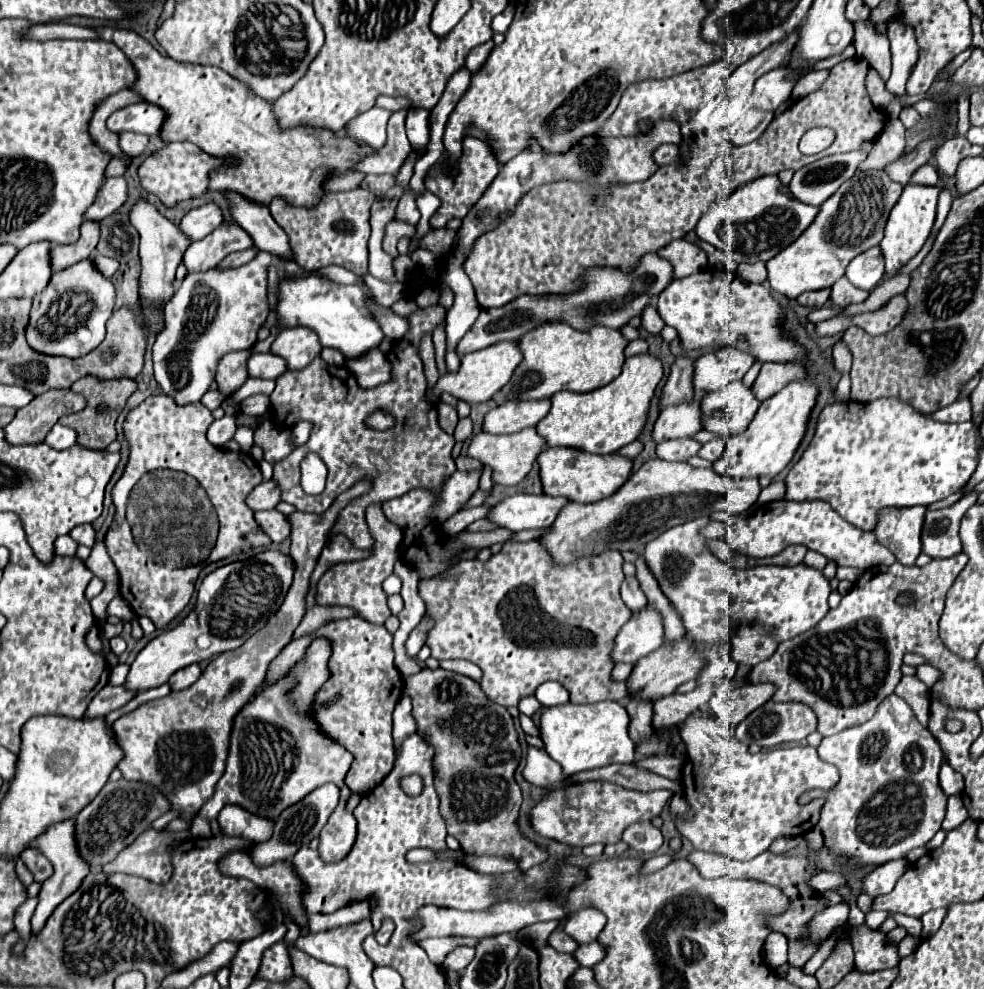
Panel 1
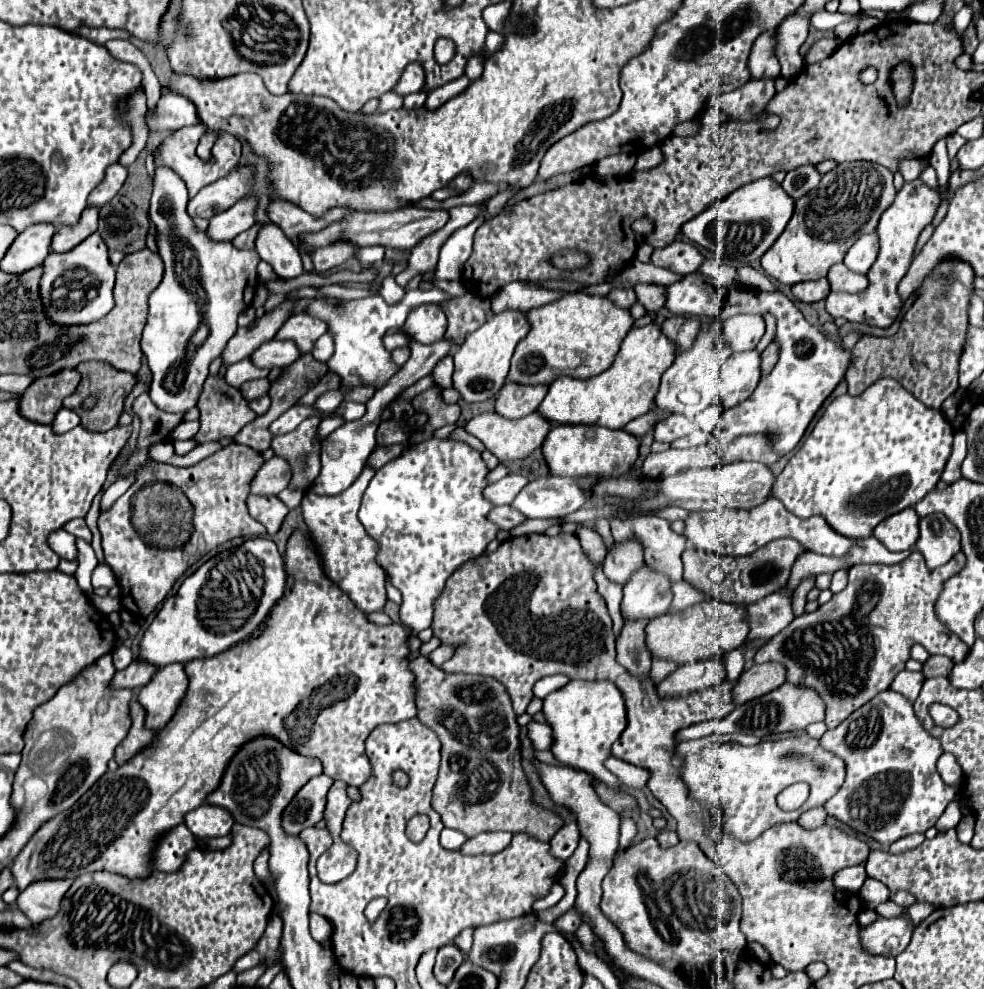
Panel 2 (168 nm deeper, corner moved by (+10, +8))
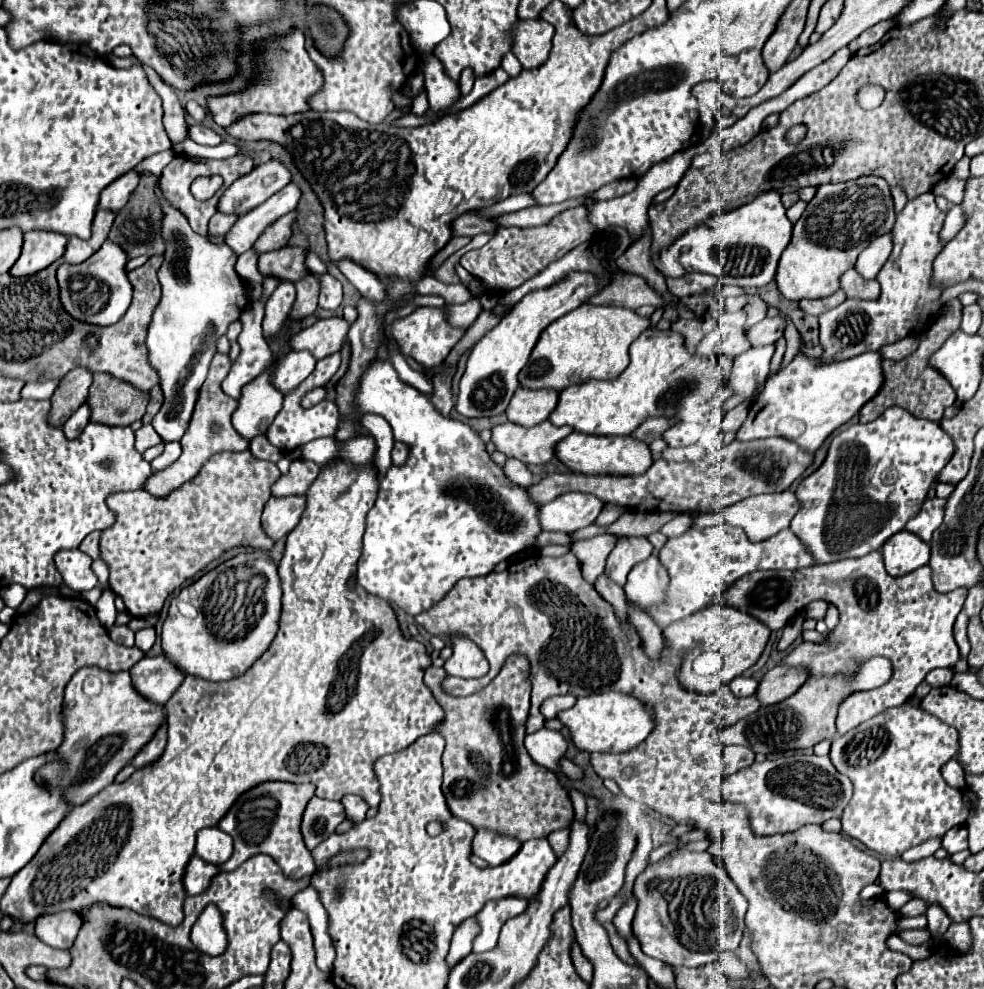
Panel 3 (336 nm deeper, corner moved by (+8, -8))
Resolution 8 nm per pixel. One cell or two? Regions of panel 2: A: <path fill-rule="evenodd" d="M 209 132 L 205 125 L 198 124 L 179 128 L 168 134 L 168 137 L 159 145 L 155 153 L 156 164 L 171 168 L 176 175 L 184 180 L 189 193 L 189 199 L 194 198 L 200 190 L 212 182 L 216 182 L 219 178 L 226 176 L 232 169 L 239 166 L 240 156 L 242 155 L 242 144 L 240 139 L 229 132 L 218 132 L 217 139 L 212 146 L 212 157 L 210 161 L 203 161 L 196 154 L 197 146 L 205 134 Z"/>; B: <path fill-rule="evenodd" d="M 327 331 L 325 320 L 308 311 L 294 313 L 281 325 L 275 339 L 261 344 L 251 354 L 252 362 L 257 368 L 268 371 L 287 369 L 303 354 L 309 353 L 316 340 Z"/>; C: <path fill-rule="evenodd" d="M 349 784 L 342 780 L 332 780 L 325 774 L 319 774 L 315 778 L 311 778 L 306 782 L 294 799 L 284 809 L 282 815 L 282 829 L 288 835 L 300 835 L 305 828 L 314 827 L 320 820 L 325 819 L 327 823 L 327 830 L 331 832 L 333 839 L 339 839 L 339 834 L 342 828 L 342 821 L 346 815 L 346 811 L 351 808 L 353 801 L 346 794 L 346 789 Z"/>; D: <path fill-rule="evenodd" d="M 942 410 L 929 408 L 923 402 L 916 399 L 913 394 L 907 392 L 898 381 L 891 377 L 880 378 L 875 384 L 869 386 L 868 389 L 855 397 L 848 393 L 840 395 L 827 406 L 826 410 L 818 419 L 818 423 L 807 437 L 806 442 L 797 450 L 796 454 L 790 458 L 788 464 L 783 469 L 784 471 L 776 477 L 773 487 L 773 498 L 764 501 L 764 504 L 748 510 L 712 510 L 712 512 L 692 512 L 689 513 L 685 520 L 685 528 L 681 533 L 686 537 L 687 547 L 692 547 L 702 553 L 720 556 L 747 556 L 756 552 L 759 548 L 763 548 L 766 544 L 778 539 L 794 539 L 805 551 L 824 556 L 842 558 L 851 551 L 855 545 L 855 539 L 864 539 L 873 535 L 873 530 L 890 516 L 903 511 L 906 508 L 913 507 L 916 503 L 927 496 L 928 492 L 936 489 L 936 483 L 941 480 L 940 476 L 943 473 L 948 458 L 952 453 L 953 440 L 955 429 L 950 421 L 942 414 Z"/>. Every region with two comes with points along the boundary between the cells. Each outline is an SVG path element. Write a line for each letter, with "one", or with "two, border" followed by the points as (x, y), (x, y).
A: one
B: two, border (275, 339), (290, 340), (303, 353)
C: two, border (335, 780), (326, 794), (323, 811), (324, 818)
D: two, border (773, 497), (792, 513), (802, 518), (820, 515), (836, 532), (854, 539)

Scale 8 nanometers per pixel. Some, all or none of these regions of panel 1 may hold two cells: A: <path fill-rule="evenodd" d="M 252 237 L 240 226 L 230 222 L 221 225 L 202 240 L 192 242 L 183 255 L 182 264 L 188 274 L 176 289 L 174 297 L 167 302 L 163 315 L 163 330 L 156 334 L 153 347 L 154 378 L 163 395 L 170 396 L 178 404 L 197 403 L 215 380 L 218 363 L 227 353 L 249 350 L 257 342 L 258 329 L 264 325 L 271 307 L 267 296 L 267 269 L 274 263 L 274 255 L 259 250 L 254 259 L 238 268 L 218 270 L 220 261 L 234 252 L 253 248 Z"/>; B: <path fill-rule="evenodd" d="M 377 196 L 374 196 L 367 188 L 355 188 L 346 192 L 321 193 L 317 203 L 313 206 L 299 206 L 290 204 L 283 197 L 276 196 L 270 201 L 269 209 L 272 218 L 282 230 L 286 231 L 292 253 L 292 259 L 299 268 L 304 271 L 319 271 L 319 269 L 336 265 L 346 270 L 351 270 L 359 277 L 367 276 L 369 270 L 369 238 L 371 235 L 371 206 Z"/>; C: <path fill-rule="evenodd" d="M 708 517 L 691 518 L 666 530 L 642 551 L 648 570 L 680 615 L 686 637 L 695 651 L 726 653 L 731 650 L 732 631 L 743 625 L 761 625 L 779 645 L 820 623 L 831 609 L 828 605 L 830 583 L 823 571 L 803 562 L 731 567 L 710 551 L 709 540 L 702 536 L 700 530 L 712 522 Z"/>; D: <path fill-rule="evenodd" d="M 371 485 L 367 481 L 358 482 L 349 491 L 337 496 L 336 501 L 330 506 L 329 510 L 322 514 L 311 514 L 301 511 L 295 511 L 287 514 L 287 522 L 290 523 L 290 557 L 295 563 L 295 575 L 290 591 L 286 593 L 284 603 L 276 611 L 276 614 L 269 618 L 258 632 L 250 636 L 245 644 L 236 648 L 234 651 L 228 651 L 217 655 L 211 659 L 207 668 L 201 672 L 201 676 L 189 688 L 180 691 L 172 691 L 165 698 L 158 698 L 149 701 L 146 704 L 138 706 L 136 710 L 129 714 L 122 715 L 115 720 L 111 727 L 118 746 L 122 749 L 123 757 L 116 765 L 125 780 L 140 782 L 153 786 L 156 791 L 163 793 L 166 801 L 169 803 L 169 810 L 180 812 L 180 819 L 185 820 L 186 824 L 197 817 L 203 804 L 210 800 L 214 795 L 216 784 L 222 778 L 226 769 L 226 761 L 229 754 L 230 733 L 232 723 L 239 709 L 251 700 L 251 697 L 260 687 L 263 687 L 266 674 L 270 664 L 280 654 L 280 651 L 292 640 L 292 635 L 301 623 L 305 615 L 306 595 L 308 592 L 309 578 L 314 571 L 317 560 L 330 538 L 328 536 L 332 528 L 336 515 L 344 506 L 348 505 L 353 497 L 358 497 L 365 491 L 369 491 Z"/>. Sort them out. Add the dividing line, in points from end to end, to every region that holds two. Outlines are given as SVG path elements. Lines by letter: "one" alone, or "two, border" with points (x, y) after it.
A: two, border (216, 267), (210, 267), (205, 271), (192, 271), (188, 273)
B: one
C: one
D: one

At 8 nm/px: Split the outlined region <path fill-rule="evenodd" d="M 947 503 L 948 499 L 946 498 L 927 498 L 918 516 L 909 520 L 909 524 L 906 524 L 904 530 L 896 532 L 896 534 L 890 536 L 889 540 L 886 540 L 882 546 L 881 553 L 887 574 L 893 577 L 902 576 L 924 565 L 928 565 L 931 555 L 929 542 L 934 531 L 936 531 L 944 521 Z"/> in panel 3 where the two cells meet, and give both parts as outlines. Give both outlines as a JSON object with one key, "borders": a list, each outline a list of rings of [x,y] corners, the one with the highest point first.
{"borders":[[[[927,498],[924,505],[922,505],[921,512],[914,519],[909,520],[905,530],[919,536],[923,542],[929,543],[934,531],[944,521],[947,503],[948,499],[946,498]]],[[[904,529],[886,540],[881,553],[887,574],[897,577],[928,565],[931,548],[929,543]]]]}

